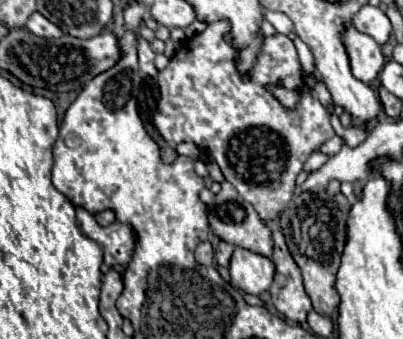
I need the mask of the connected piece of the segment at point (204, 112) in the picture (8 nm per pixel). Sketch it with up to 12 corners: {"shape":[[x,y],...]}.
{"shape":[[227,21],[159,71],[153,125],[191,141],[271,221],[335,131],[287,35],[263,37],[251,79]]}

